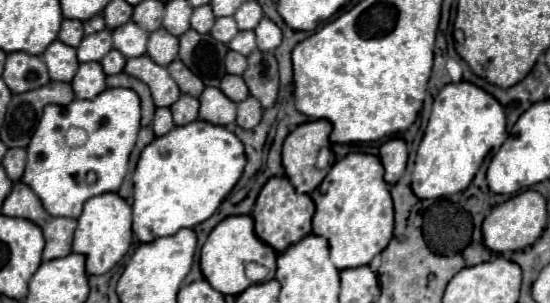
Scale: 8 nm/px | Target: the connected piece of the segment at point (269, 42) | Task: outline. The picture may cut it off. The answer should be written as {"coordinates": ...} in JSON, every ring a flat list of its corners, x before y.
{"coordinates":[[262,18,254,32,256,32,258,50,262,50,262,52,270,52,270,50,278,48,282,42,282,32,270,18]]}

